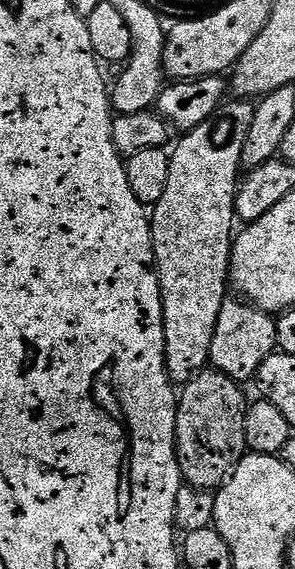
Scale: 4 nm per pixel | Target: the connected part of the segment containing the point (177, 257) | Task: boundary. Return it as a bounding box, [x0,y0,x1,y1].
[149,101,256,385]

